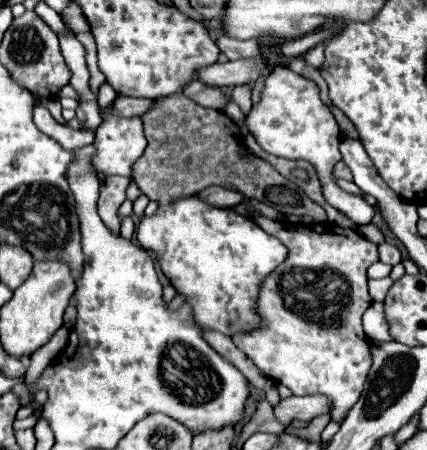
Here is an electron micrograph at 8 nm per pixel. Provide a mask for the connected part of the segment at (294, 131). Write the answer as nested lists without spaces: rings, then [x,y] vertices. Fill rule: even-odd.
[[[277,66],[271,76],[265,80],[265,88],[261,94],[261,100],[251,108],[247,116],[247,128],[253,132],[257,144],[279,158],[289,158],[289,160],[307,160],[313,164],[319,180],[321,180],[321,190],[325,200],[349,216],[355,224],[369,224],[373,220],[373,206],[369,206],[361,196],[345,192],[333,176],[335,164],[341,160],[339,152],[339,124],[333,116],[333,112],[321,102],[319,98],[319,86],[305,78],[295,74],[287,66]]]

